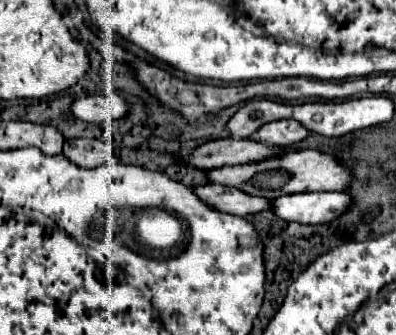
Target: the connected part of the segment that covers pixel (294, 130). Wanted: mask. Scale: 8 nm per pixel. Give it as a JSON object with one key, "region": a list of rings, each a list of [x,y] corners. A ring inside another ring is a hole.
{"region":[[[281,119],[281,121],[263,125],[257,131],[257,137],[259,137],[259,141],[263,141],[267,145],[289,147],[289,145],[295,145],[295,143],[307,139],[309,131],[295,119]]]}

